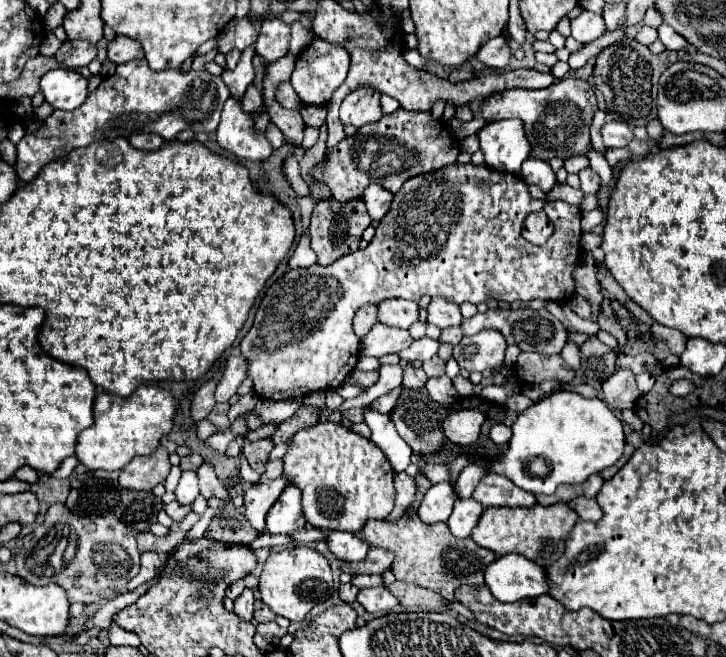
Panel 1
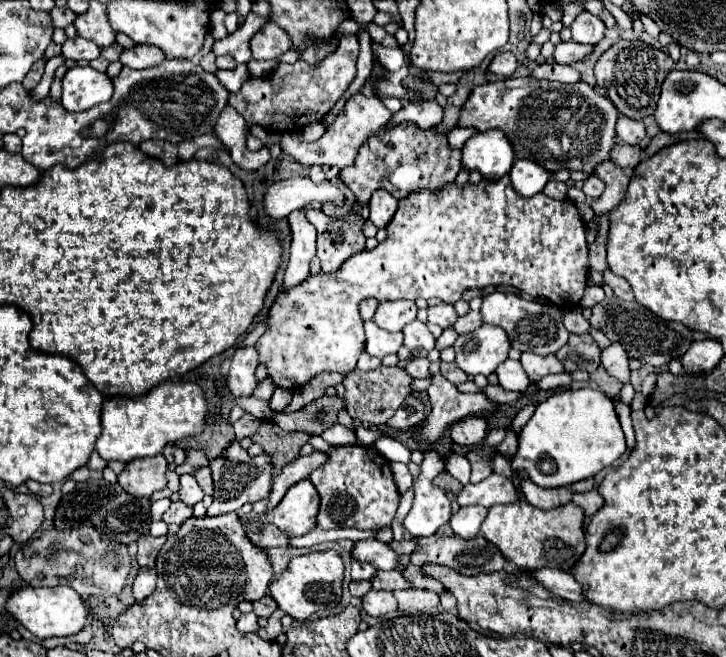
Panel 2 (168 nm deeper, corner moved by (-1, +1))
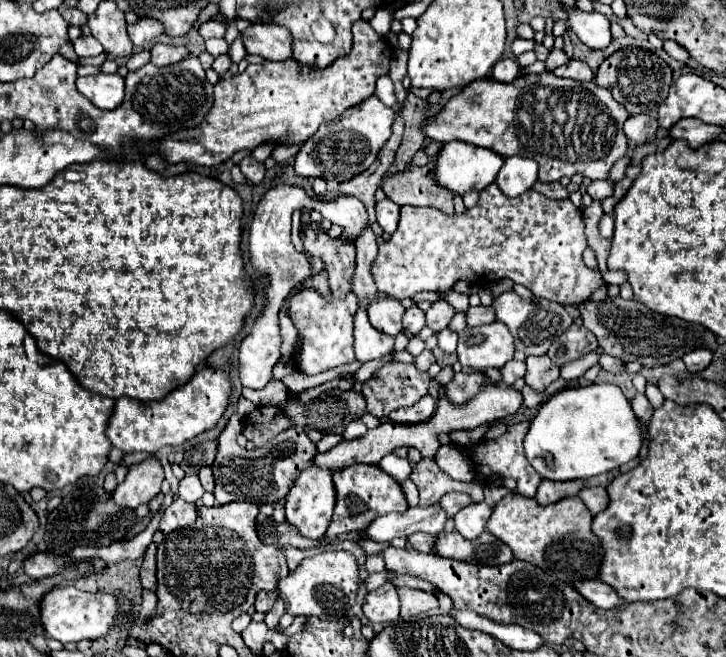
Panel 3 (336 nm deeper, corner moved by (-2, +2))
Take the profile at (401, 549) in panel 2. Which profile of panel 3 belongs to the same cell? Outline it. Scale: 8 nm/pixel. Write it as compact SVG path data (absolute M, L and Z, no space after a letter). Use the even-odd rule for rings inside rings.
M414 533L408 537L408 545L416 551L422 551L422 553L430 553L434 547L434 541L436 541L436 537L426 535L426 533Z

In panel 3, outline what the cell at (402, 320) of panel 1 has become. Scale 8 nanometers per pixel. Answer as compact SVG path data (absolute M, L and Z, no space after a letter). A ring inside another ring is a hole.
M380 299L368 307L370 323L388 335L398 335L402 331L402 315L406 313L404 305L396 299Z

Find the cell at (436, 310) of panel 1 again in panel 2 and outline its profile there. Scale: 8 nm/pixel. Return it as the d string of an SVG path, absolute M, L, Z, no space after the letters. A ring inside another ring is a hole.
M437 304L429 308L429 322L439 324L441 328L449 328L453 326L457 320L457 312L451 304Z

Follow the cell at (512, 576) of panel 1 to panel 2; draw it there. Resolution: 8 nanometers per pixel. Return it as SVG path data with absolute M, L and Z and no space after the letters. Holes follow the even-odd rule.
M543 568L543 570L533 572L533 576L537 576L537 580L541 580L541 584L545 584L545 588L549 588L551 592L557 592L557 596L561 596L569 602L583 602L585 600L583 586L567 572Z

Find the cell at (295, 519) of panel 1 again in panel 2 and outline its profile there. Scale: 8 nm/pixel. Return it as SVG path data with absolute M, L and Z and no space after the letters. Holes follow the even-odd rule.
M309 478L293 484L273 510L273 522L287 536L305 536L317 526L319 494Z

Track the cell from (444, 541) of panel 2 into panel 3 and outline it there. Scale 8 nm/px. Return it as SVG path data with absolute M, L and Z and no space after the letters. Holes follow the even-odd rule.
M442 531L436 537L434 553L448 559L474 563L474 565L504 565L514 561L512 551L488 531L484 531L474 541L464 539L458 531L452 531L452 533Z

